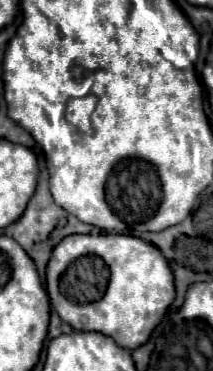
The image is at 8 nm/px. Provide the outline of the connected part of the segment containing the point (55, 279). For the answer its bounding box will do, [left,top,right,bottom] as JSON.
[47,233,175,349]

